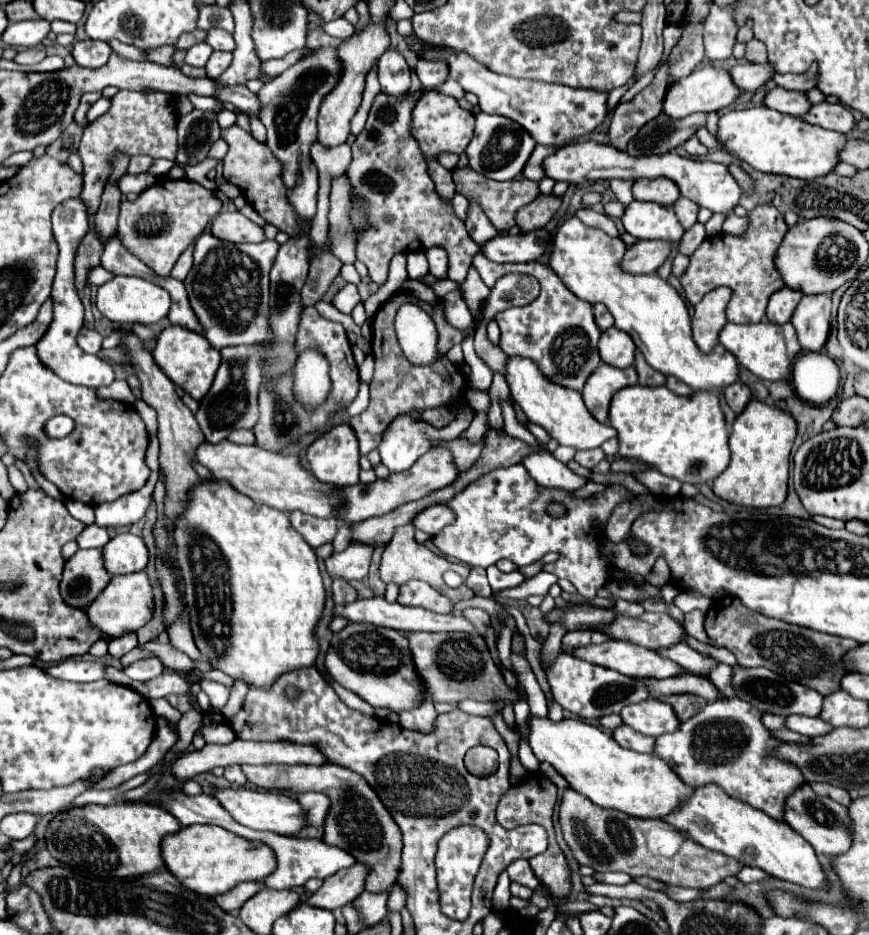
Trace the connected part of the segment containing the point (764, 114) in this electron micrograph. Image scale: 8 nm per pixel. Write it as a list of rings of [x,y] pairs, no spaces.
[[[778,86],[766,94],[764,102],[770,108],[758,106],[720,116],[718,140],[724,144],[724,148],[760,172],[784,174],[802,180],[814,180],[818,176],[830,174],[840,162],[840,152],[844,150],[848,138],[798,118],[808,114],[812,108],[808,94]]]

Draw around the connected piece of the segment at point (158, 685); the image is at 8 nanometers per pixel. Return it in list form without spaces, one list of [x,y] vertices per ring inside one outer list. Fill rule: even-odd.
[[[162,672],[158,678],[154,678],[150,682],[128,684],[128,686],[132,686],[136,692],[140,692],[148,700],[164,698],[168,694],[186,694],[186,696],[190,696],[190,682],[184,680],[178,674],[168,674],[168,672]]]

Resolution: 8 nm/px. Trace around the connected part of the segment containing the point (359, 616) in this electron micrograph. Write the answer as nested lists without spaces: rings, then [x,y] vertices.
[[[362,598],[344,606],[334,608],[334,616],[344,616],[350,622],[366,622],[374,626],[394,628],[402,632],[474,632],[474,626],[460,614],[436,614],[426,608],[414,608],[414,606],[402,606],[402,604],[390,604],[384,598]]]

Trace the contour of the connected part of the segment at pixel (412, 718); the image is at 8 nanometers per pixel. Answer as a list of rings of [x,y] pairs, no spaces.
[[[422,704],[422,708],[416,708],[412,712],[400,714],[400,726],[410,732],[434,732],[436,728],[438,712],[434,710],[434,704]]]

